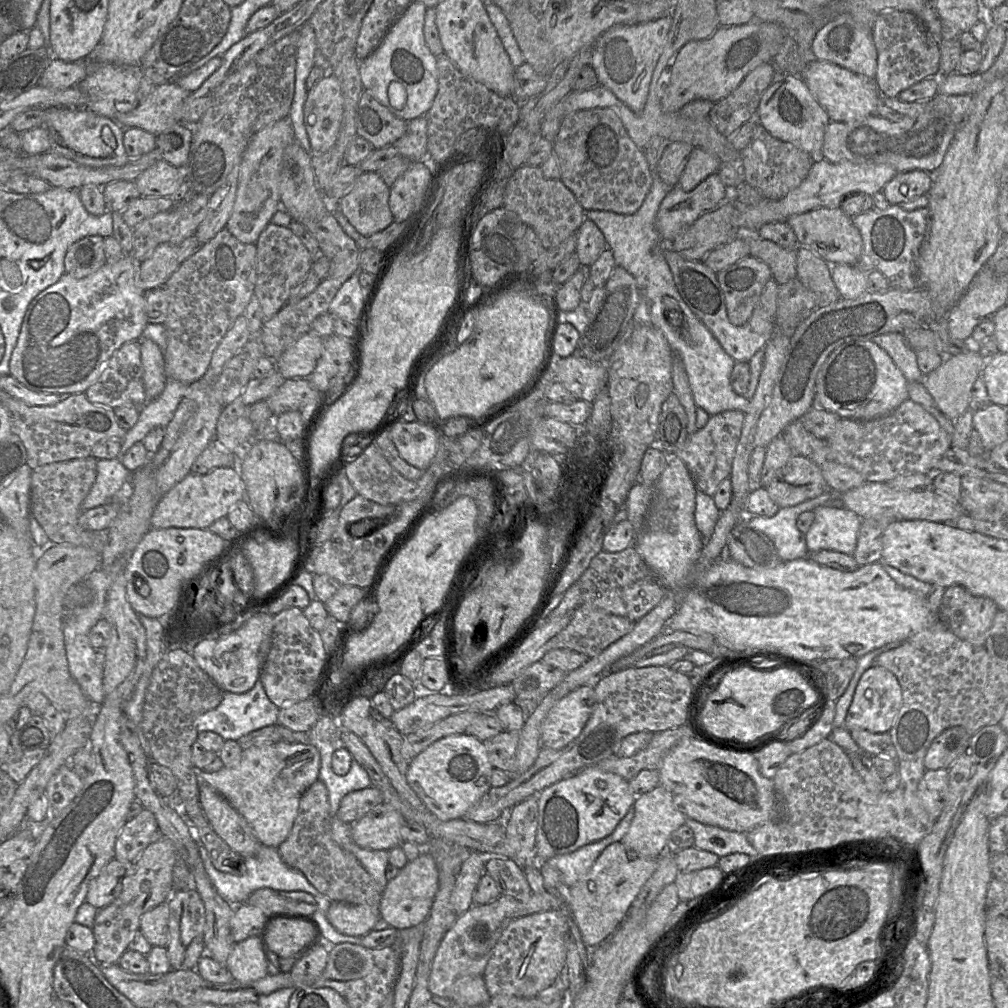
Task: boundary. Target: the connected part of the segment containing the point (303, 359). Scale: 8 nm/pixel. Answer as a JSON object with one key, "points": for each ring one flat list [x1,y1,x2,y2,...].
{"points":[[311,330,288,347,275,361,284,379,308,378,322,354,323,338]]}

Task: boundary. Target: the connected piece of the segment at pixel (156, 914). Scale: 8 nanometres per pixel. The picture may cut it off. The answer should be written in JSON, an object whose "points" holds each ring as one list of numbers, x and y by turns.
{"points":[[167,901,155,906,140,919,139,932,152,947,167,947,169,906]]}

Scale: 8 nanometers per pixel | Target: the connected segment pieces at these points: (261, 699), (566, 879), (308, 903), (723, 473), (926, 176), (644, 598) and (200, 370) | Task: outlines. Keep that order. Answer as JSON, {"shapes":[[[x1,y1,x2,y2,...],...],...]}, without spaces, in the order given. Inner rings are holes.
{"shapes":[[[258,679,249,691,243,694,223,692,221,703,213,710,207,711,196,719,198,733,212,731,220,735,224,741,238,741,244,735,261,728,278,724,279,708,267,697,262,682]],[[632,806,614,831,605,838,584,845,572,853,553,856,546,861,547,864,553,866,561,873,564,889,569,889,584,877,605,848,621,841,629,830,634,812,635,810]],[[271,888,254,891,245,903,260,908,266,915,275,912,313,914,318,909,315,898,307,892,287,892]],[[727,410,710,416,702,429,688,435,674,455,684,462,696,488,709,496,713,497,720,483,730,477,744,418,745,413,740,410]],[[912,170,900,172,890,180,882,192,890,205,900,205,926,195,933,184,933,177,929,172]],[[632,545,621,552,601,551,577,581,581,605,638,622,666,596,667,589]],[[225,227,221,229,212,239,205,244,200,245,199,249,186,260,184,260,178,269,169,277,165,282,164,288,169,295,169,308,168,315,163,325,166,331,166,350,163,354,164,357,164,371,167,378,176,380,178,382,190,385,197,381,206,373,213,352,217,348,221,339,224,337,228,329,234,323,236,318,242,315,246,306,251,300,256,282,256,246,255,244,244,244,238,241]]]}

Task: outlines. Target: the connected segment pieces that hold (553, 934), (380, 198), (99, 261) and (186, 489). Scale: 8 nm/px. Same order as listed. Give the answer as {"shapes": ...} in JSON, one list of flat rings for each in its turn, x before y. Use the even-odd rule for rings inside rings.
{"shapes":[[[548,910,511,920,493,948,482,975,490,998,498,995,532,998,550,987,566,965,568,912]],[[363,172,338,201,337,208,360,234,370,236,394,221,389,196,390,187,378,172]],[[87,236,69,247,64,269,73,278,81,279,93,274,105,263,104,238]],[[219,467,206,474,191,474,164,494,153,511,150,526,154,529,208,529,216,520,227,517,240,500,244,484,233,468]]]}

